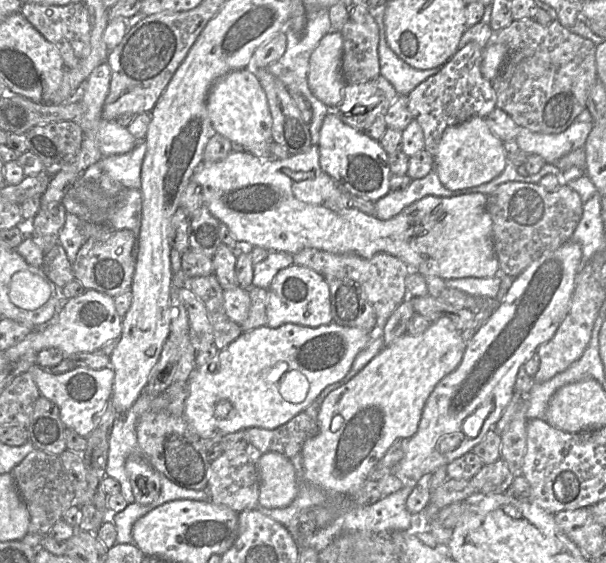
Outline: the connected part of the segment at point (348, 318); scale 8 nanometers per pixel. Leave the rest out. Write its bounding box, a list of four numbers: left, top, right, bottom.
[323,276,377,333]

